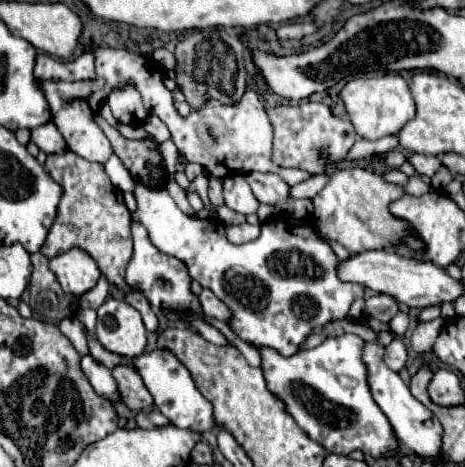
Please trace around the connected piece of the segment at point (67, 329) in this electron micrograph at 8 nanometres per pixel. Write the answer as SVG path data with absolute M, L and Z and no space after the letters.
M67 318L67 320L63 320L61 324L59 324L59 328L61 328L61 332L73 342L73 346L75 346L75 350L81 354L81 356L85 356L85 354L89 354L89 344L87 344L87 336L85 336L85 332L83 332L83 326L81 326L81 322L77 320L77 318Z

